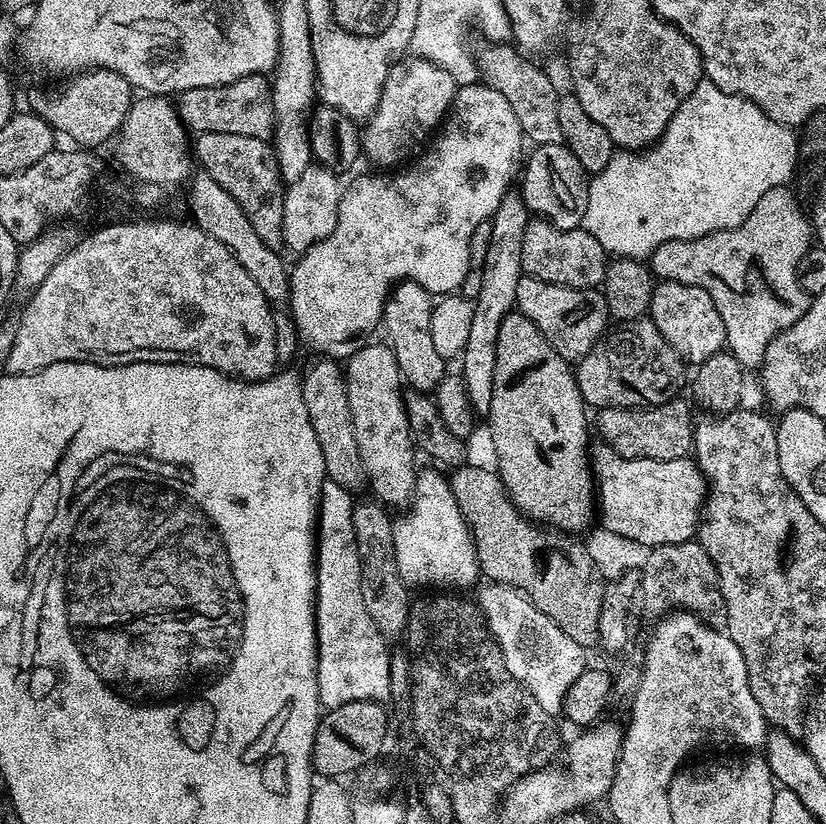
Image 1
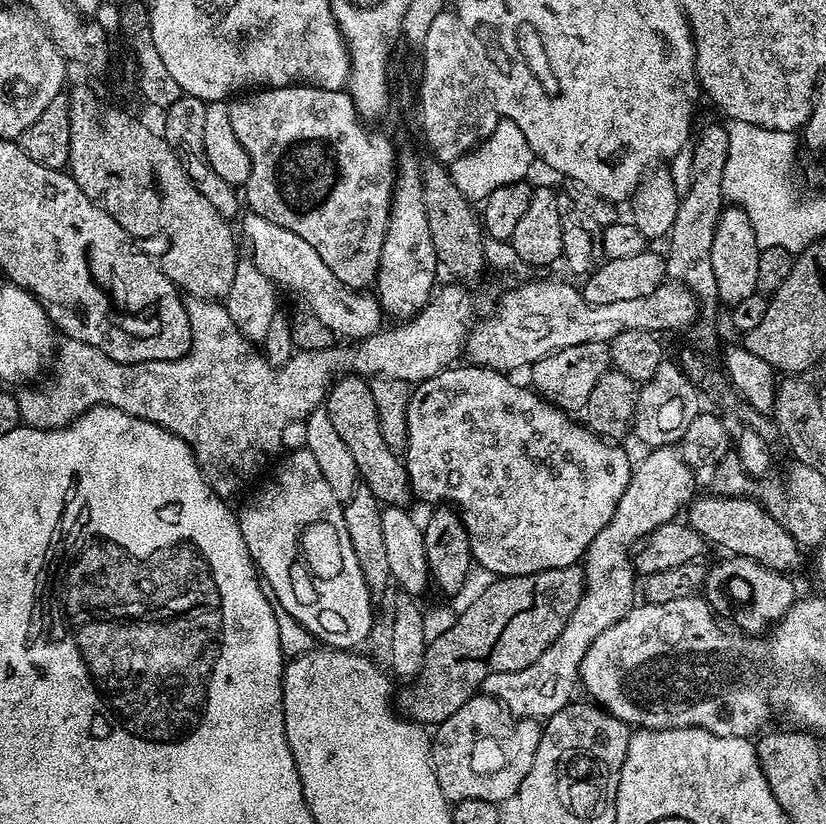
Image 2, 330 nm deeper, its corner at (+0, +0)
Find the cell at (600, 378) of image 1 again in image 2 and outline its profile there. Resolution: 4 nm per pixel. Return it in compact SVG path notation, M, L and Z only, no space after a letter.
M665 362L654 370L650 379L639 385L636 394L636 409L632 419L631 435L637 436L649 449L666 448L679 445L684 437L684 429L694 422L694 418L702 410L701 393L692 379L684 373L684 369L676 362Z

